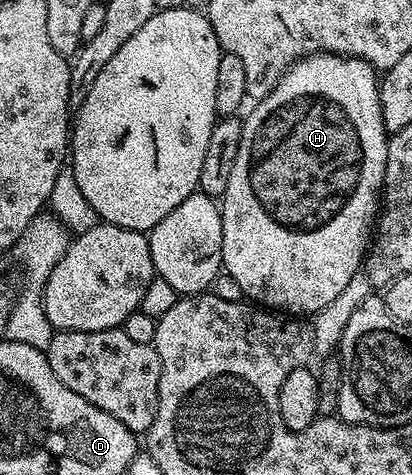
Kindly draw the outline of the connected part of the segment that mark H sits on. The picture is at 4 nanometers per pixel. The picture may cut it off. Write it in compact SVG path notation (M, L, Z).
M306 55L298 59L277 81L277 85L254 104L255 108L242 120L243 129L240 144L237 148L237 159L233 164L233 174L229 177L229 185L221 197L223 212L223 266L222 270L241 285L244 296L252 304L276 313L286 313L291 317L311 317L315 312L325 309L329 301L335 300L345 289L354 275L360 274L367 248L373 238L373 224L381 207L383 174L387 164L387 141L389 132L385 129L381 117L381 101L379 100L380 80L371 64L363 59L344 57L342 55Z

